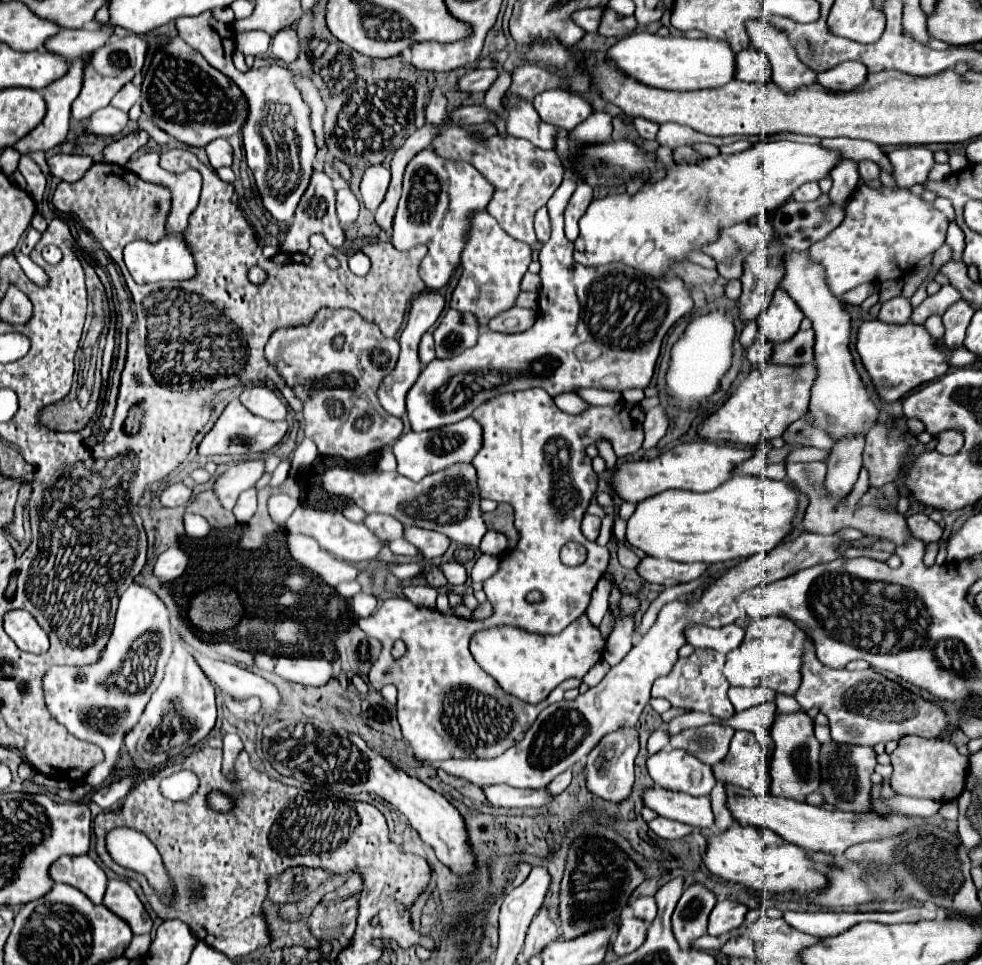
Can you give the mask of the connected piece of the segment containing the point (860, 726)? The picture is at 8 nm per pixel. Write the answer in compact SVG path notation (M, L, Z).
M806 645L804 667L802 667L802 685L796 693L796 701L804 711L818 707L830 719L832 739L842 745L878 745L892 739L902 739L904 735L920 737L938 737L946 727L946 715L938 705L924 701L922 697L910 693L898 683L886 679L884 675L866 669L866 671L848 671L848 669L830 669L824 667L816 653L814 645Z

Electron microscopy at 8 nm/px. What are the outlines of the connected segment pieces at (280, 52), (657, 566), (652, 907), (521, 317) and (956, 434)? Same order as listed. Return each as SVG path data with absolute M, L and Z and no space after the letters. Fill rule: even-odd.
M292 27L280 29L274 37L272 37L272 47L274 47L274 57L282 59L284 63L292 63L300 51L298 45L298 37L296 31Z
M646 557L638 565L638 573L642 579L666 587L698 579L700 575L706 573L706 569L708 565L704 563L676 563L670 559L656 559L656 557Z
M642 897L642 899L636 899L632 903L632 909L634 909L634 917L640 917L642 921L654 921L656 917L656 901L654 897Z
M512 307L508 313L498 315L496 319L490 321L492 331L500 333L522 333L530 329L536 321L536 311L534 309L522 309L522 307Z
M942 431L938 435L938 445L936 445L936 451L942 453L942 455L954 455L956 451L960 451L964 445L964 437L960 431Z

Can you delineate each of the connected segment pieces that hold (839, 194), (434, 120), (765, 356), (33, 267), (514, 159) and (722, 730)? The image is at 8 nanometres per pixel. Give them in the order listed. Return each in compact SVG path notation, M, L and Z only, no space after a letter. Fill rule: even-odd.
M850 159L840 161L840 163L832 169L830 177L832 177L834 185L832 185L828 197L832 199L834 205L846 205L848 197L854 193L854 189L858 187L858 181L860 181L856 163L850 161Z
M432 95L430 103L426 105L426 121L432 125L440 125L444 119L448 117L446 113L446 97L440 95Z
M758 335L756 341L754 341L754 345L746 351L746 359L748 359L754 367L760 367L760 365L764 365L764 363L770 361L772 353L774 353L774 347L772 347L770 343L766 343L766 341Z
M14 253L16 255L16 259L18 259L18 263L20 263L20 267L24 269L24 273L30 277L30 281L34 281L36 285L40 285L40 287L46 287L48 285L48 275L44 273L44 269L42 267L38 267L28 255L24 255L24 253Z
M446 125L440 131L440 137L432 141L432 149L436 149L438 155L446 159L466 161L474 165L494 187L494 196L487 206L487 211L500 227L514 239L524 241L528 245L536 243L536 233L532 227L534 213L548 203L552 193L558 189L564 169L556 155L556 151L544 151L534 147L530 141L516 139L516 137L488 137L486 143L472 141L466 131L462 131L456 125Z
M710 723L704 727L686 729L678 735L674 735L670 739L670 745L692 753L694 757L698 757L700 761L704 761L708 765L716 765L726 757L724 753L728 753L732 735L734 735L732 727Z

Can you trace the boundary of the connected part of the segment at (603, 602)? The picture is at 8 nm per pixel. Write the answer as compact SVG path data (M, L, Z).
M602 577L592 593L592 603L590 603L590 609L586 611L588 619L594 623L594 627L600 625L606 609L608 609L608 595L610 595L610 581L606 577Z

